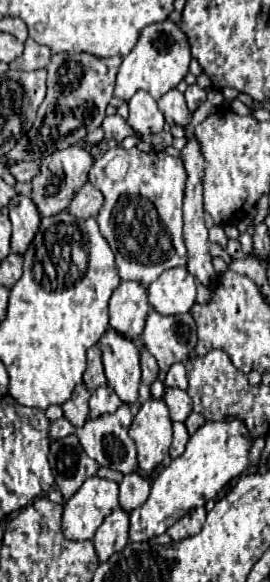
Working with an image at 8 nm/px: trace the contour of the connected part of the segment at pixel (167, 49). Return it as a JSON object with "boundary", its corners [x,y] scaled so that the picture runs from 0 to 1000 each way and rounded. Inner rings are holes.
{"boundary":[[[604,36],[604,40],[567,40],[544,43],[493,88],[456,98],[456,108],[433,125],[433,146],[426,146],[426,163],[456,174],[478,174],[515,153],[544,156],[567,170],[596,170],[619,156],[648,153],[670,136],[700,125],[700,105],[707,105],[707,81],[693,70],[693,60],[641,40],[641,36]]]}

